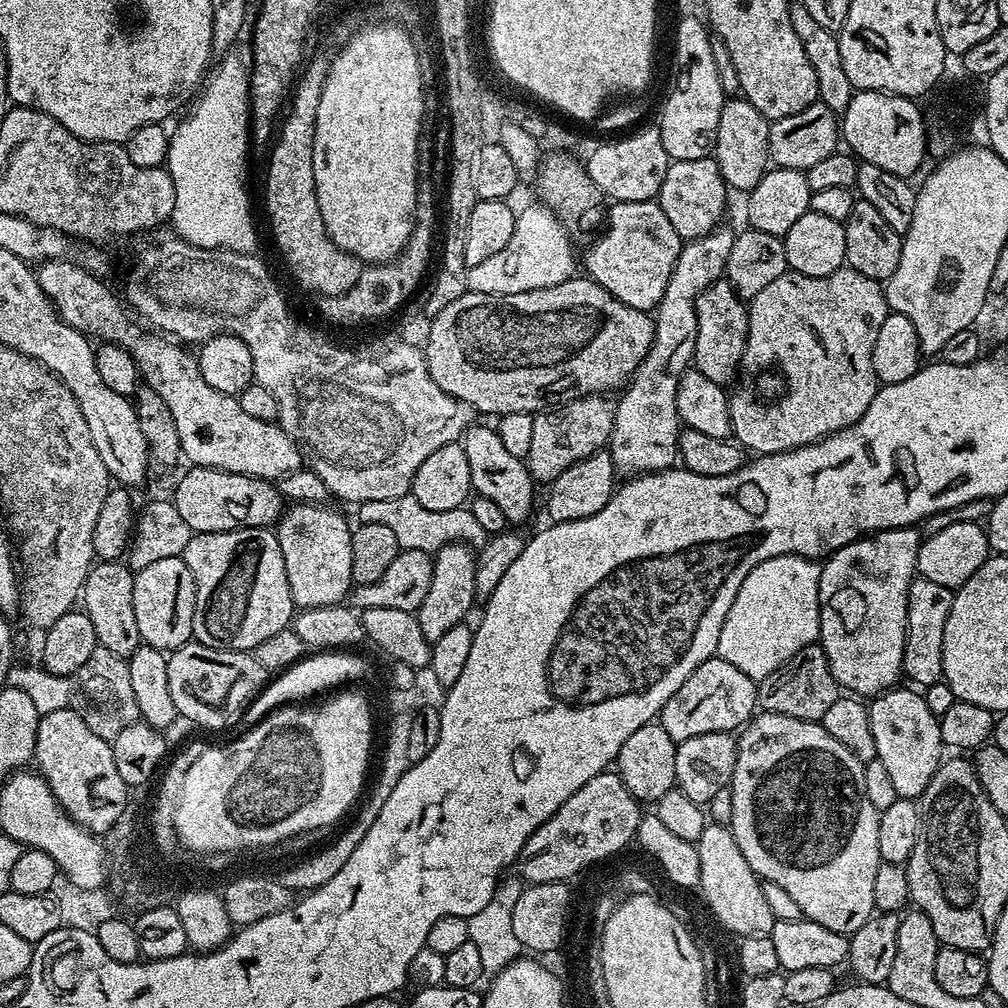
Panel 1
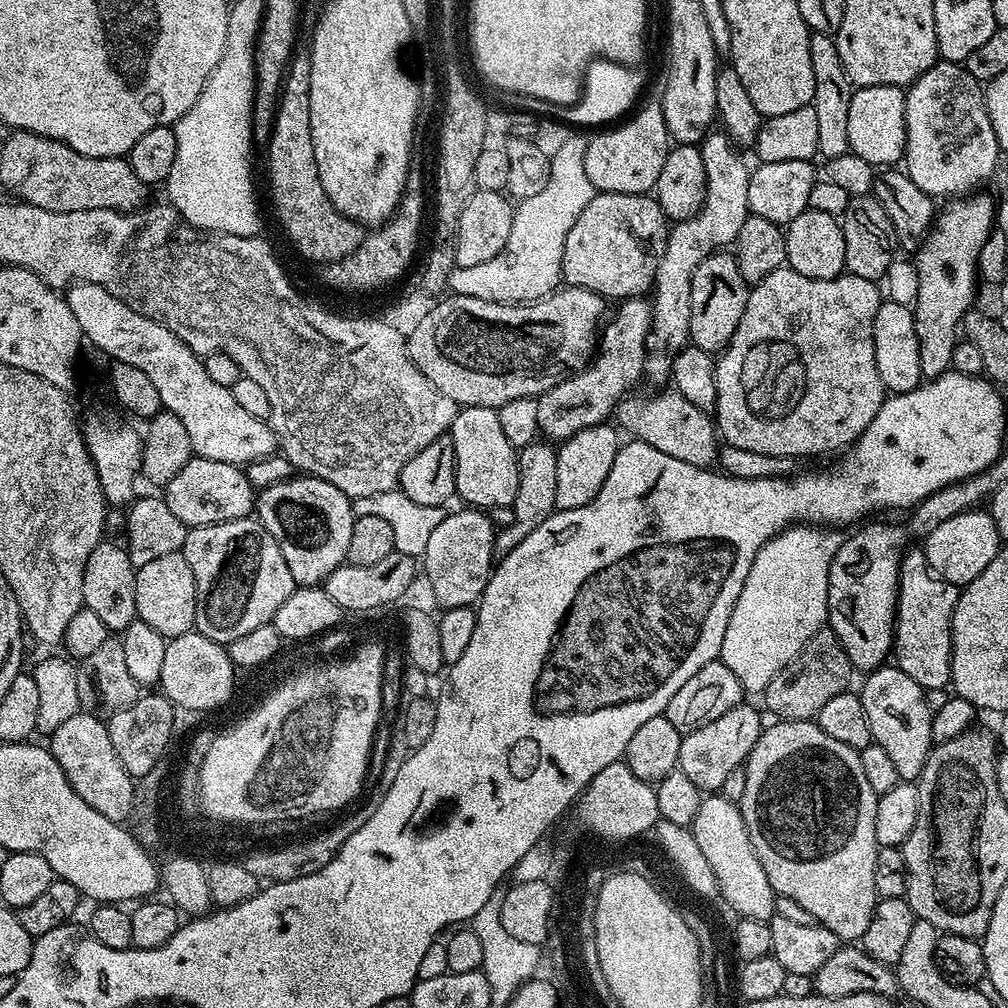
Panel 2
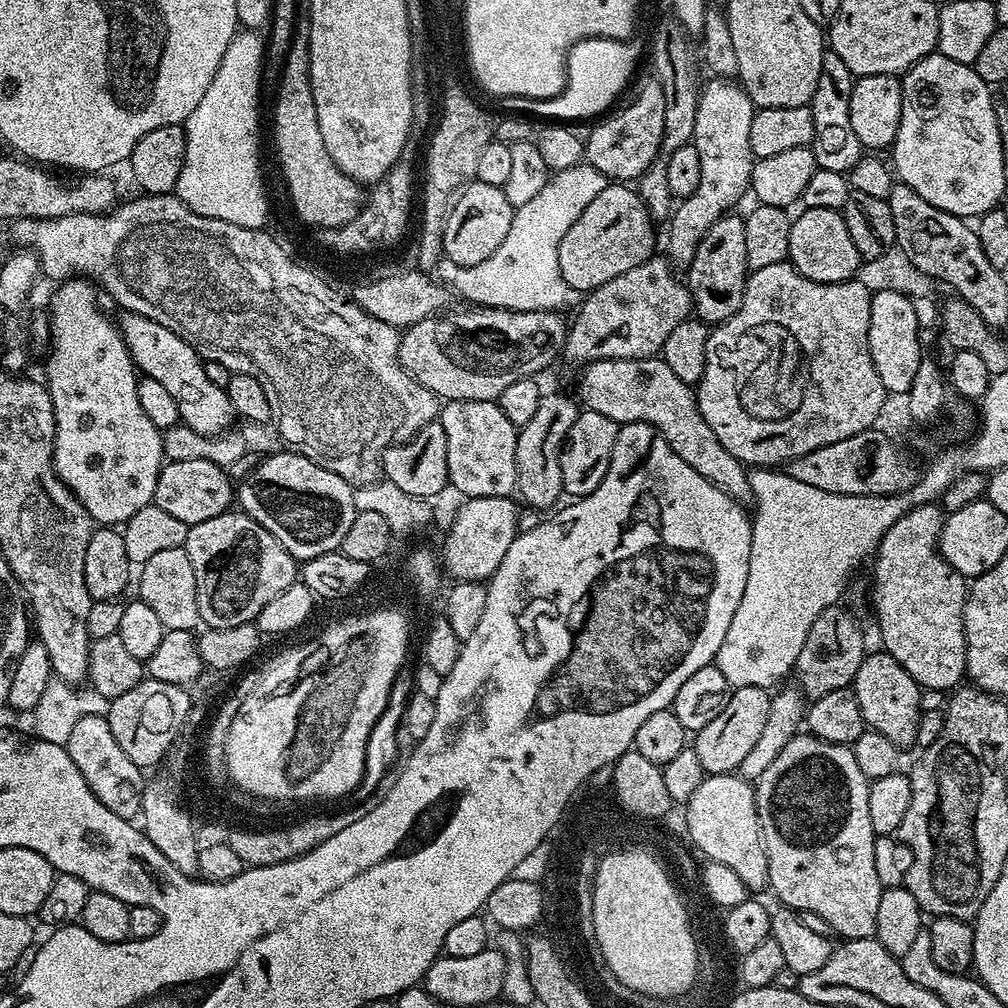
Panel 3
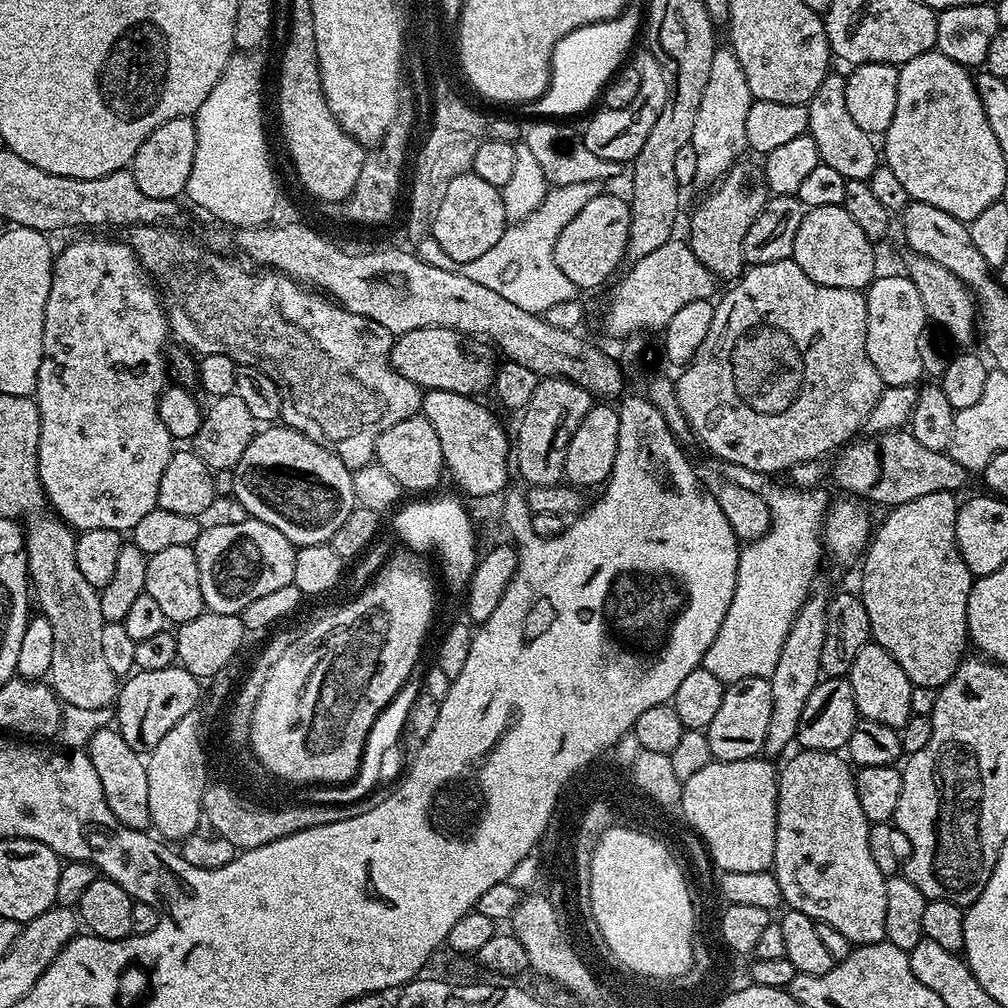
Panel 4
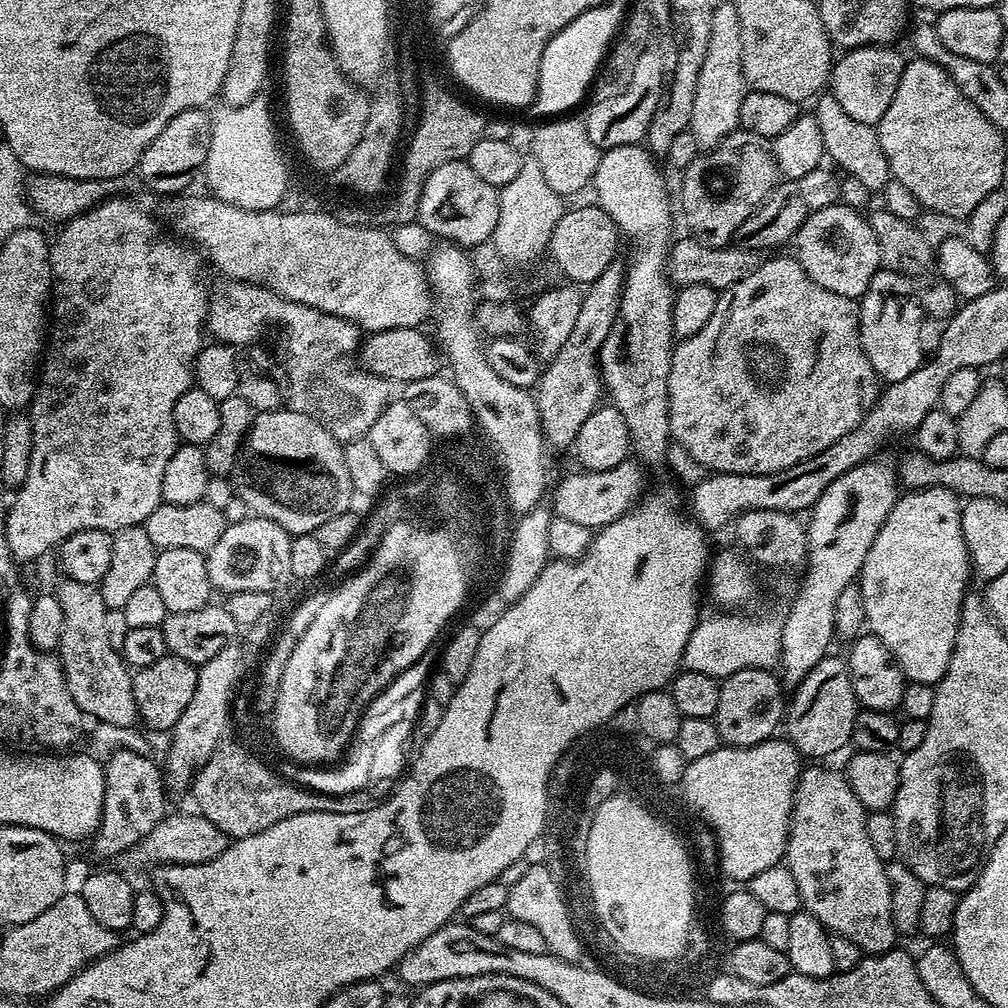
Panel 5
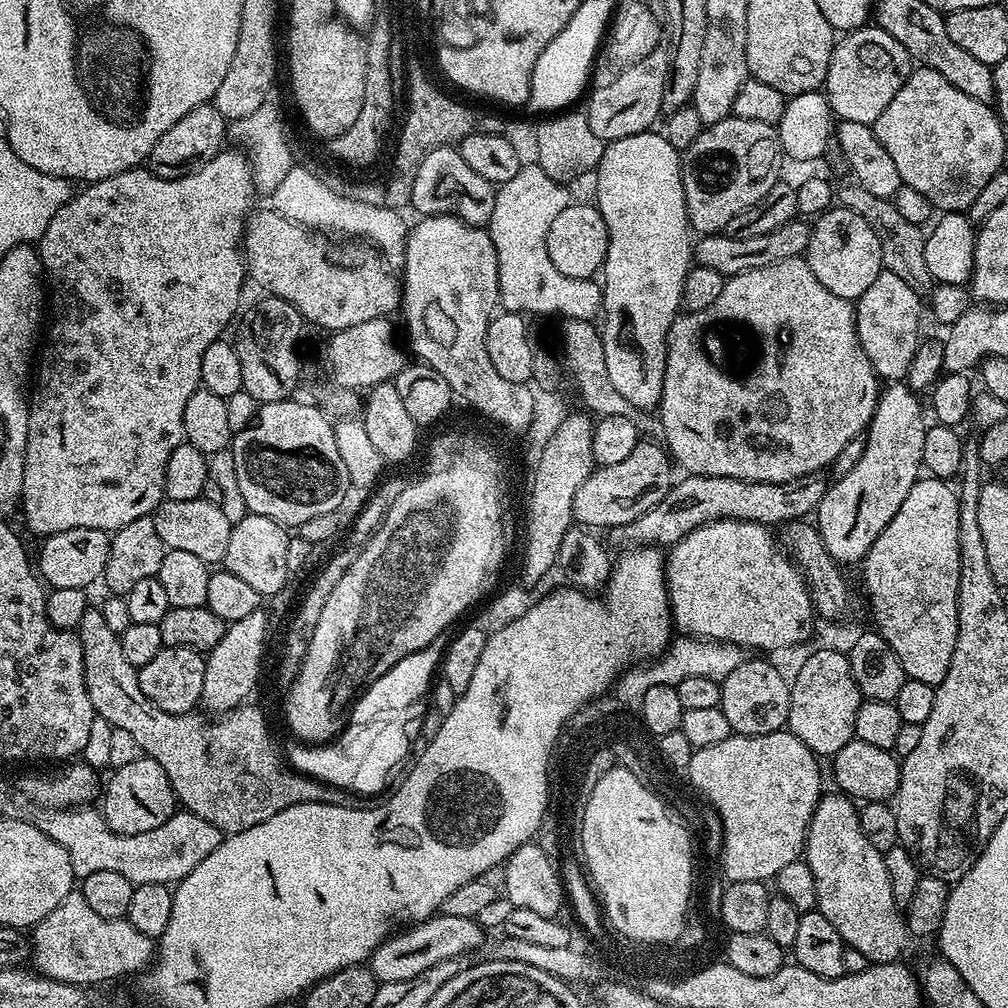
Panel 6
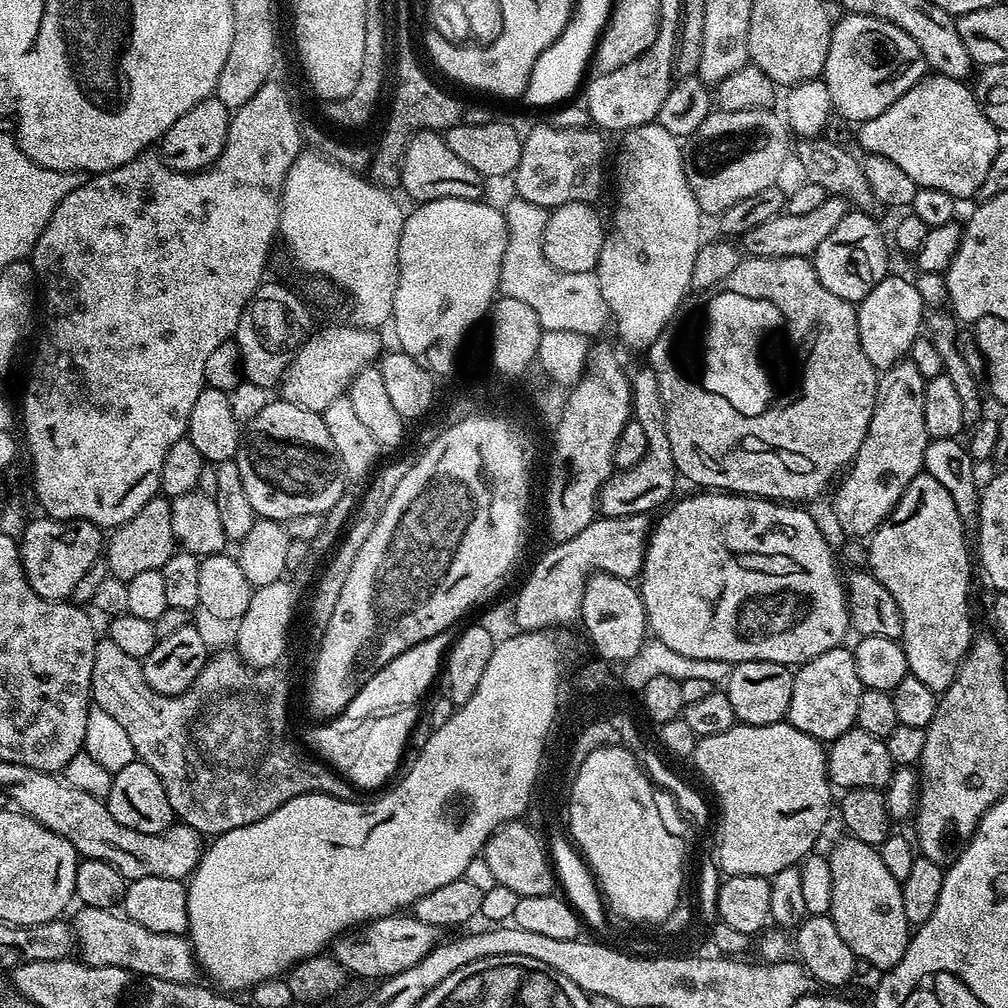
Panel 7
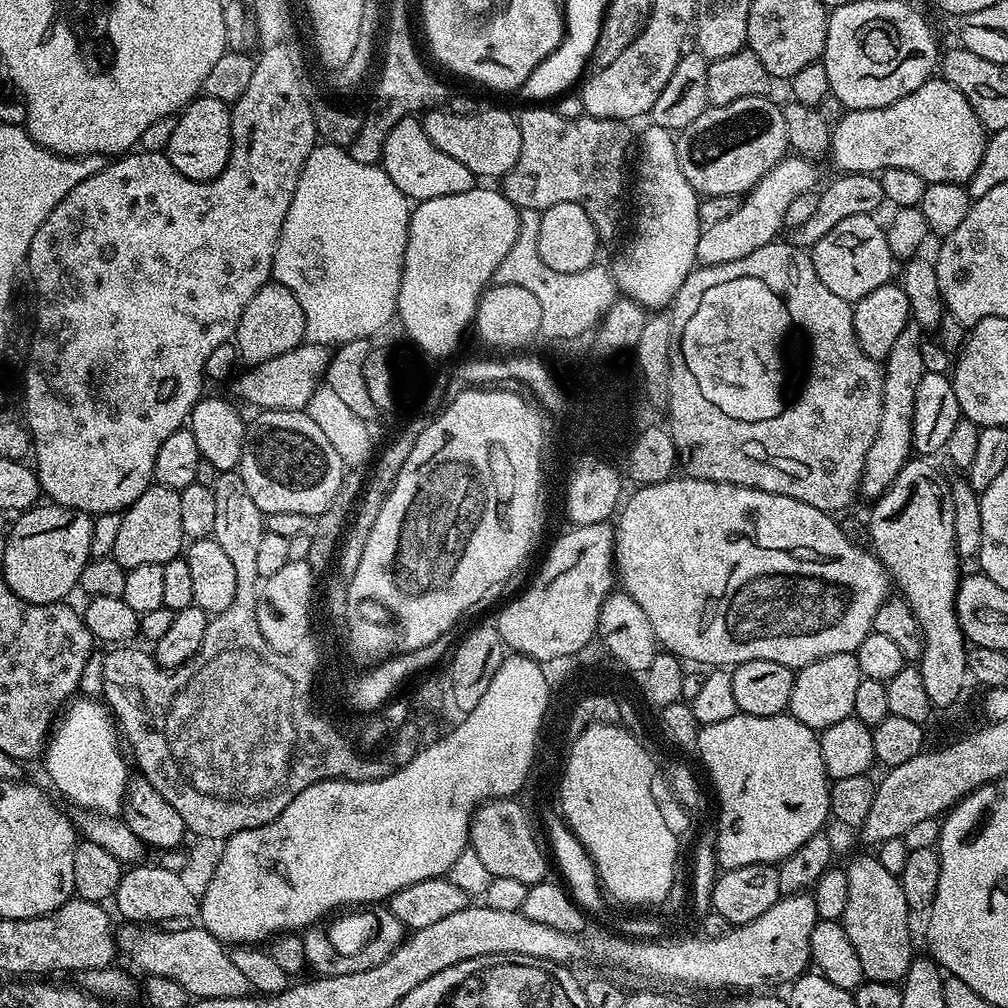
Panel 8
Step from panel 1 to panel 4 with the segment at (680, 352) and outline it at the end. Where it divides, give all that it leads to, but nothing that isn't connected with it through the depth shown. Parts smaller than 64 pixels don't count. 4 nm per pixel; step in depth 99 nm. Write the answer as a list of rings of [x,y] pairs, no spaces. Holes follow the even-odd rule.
[[[717,47],[714,63],[710,65],[710,79],[706,81],[706,91],[702,93],[702,103],[698,106],[698,118],[694,118],[691,146],[694,154],[698,154],[697,185],[715,184],[743,157],[740,155],[748,148],[746,114],[752,102],[750,86],[746,83],[742,62],[738,62],[736,53],[731,47]]]

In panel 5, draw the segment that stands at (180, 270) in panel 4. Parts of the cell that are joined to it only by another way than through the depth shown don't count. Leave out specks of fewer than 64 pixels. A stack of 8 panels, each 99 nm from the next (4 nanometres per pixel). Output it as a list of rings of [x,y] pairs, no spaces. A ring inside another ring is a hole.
[[[225,283],[221,292],[213,291],[208,302],[208,319],[206,328],[213,332],[215,339],[221,344],[233,346],[252,346],[267,328],[280,331],[279,359],[284,365],[284,375],[288,378],[288,395],[286,404],[291,411],[306,414],[314,418],[335,440],[347,442],[367,437],[370,426],[378,422],[390,403],[388,396],[389,381],[375,376],[358,363],[357,352],[362,343],[361,329],[348,320],[338,318],[334,314],[326,314],[322,310],[314,310],[310,306],[302,306],[298,302],[290,302],[269,288],[258,284]]]

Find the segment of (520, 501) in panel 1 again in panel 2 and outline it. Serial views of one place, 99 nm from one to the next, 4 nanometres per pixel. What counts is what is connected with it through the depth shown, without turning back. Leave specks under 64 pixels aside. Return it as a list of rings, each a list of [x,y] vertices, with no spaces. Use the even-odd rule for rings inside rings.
[[[461,407],[450,429],[456,459],[456,496],[464,502],[480,500],[484,510],[510,508],[518,494],[520,461],[498,422],[495,408]]]

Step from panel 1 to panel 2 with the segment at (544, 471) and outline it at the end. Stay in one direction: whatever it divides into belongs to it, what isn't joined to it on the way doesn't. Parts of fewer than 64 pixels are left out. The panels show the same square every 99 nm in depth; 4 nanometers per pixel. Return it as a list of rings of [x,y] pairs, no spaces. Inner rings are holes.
[[[627,298],[619,301],[615,308],[616,313],[607,317],[602,328],[602,336],[604,330],[608,341],[599,345],[591,363],[538,398],[538,426],[543,435],[549,436],[545,436],[549,441],[563,442],[590,426],[605,423],[615,413],[617,403],[629,395],[632,383],[644,376],[644,361],[652,331],[651,303],[644,298]]]

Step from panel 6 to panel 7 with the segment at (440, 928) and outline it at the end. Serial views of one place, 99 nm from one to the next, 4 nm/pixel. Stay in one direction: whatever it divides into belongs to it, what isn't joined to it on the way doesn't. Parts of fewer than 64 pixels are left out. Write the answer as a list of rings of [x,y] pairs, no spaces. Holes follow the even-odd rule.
[[[411,914],[380,916],[363,925],[361,932],[364,933],[353,944],[348,938],[337,939],[334,955],[353,977],[365,976],[373,982],[398,974],[402,970],[410,970],[414,962],[422,962],[422,958],[426,958],[426,954],[430,954],[430,950],[438,943],[438,930],[426,922],[418,922]]]

